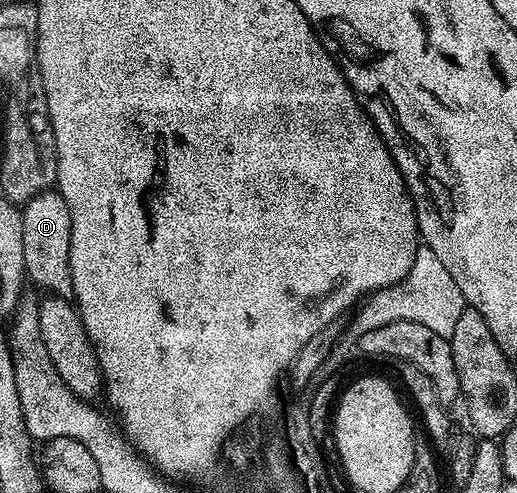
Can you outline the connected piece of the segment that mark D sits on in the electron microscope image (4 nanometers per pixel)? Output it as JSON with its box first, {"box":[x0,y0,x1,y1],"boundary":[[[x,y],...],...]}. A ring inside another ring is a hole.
{"box":[22,189,73,298],"boundary":[[[49,189],[23,204],[22,213],[23,263],[29,282],[38,285],[47,294],[71,298],[73,278],[70,277],[69,259],[73,221],[67,201],[60,195],[59,190]]]}

